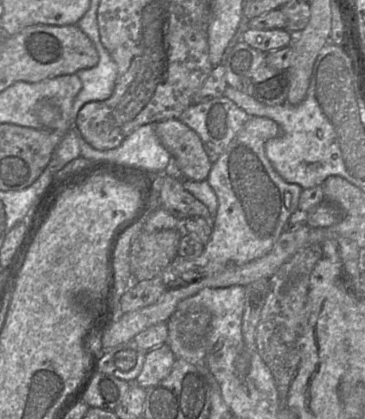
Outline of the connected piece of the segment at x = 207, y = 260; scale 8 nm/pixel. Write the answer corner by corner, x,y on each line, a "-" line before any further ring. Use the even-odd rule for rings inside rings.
251,116
249,120
244,124
241,130
237,133
234,139
231,141
229,146
226,148
224,153
219,157
219,159
213,164
211,171
208,175
207,181
211,188
215,192
218,198
218,210
216,215
212,218
212,235
209,242
205,245
202,254
195,259
186,259
179,255
176,255
167,268
166,274
160,276
165,276
169,278
170,276
179,276
185,272
196,272
198,274
212,274
219,270
224,269
227,265
243,265
245,263
251,262
255,259
261,258
266,255
274,246
276,241
279,239
283,231
288,228
291,215
298,209
299,198
303,188
297,184
286,182
273,168
271,162
265,154
265,143
269,139
275,137
281,137
284,135
282,128
273,120
265,117

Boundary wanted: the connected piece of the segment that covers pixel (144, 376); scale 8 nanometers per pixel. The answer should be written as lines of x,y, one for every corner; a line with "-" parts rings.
167,344
147,351
143,368
135,384
147,389
164,380
172,371
176,357

